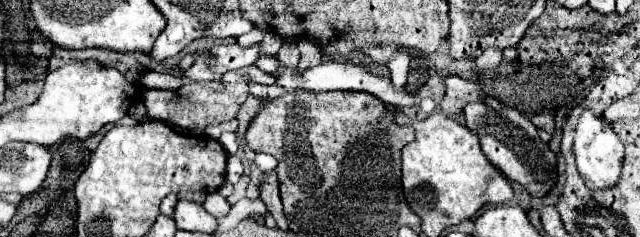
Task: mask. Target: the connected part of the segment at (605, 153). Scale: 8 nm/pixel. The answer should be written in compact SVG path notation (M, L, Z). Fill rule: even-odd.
M584 110L584 114L578 120L576 138L574 138L574 154L576 154L578 172L588 188L606 190L606 188L614 188L618 184L620 174L622 174L624 144L618 140L612 126L604 118L596 118L590 110Z

